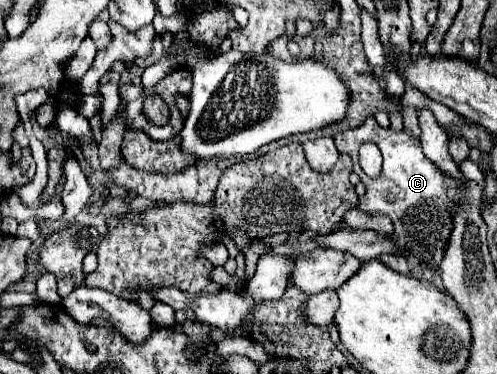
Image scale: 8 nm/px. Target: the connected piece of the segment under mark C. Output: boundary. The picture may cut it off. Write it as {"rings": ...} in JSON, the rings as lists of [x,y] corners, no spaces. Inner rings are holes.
{"rings":[[[365,118],[361,126],[335,134],[335,146],[339,152],[345,152],[353,158],[355,172],[365,184],[365,194],[359,198],[359,210],[367,214],[389,216],[395,226],[393,240],[397,244],[397,254],[423,268],[437,270],[451,238],[453,206],[459,202],[457,198],[465,186],[457,182],[457,178],[443,174],[443,170],[425,158],[419,138],[413,138],[403,130],[395,132],[391,128],[381,128],[373,118]],[[365,142],[375,142],[383,154],[383,170],[377,178],[369,178],[357,162],[357,150]]]}

